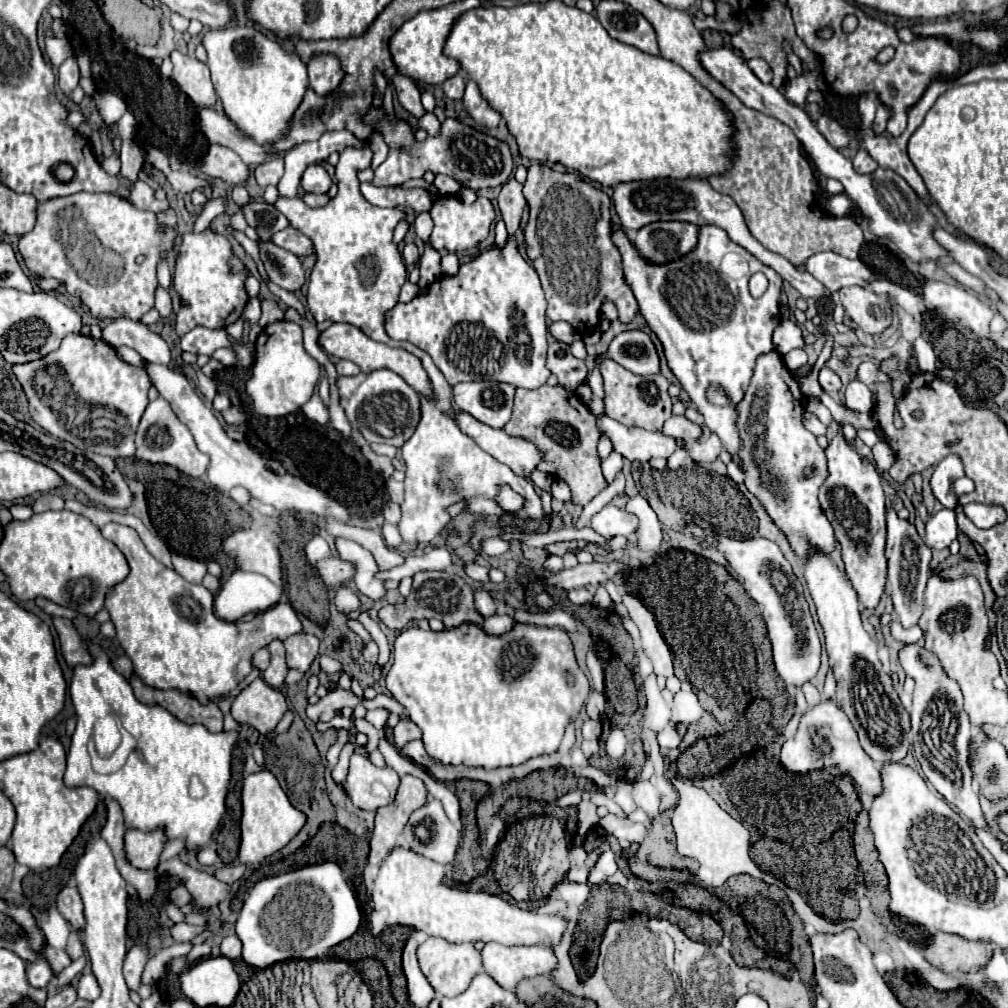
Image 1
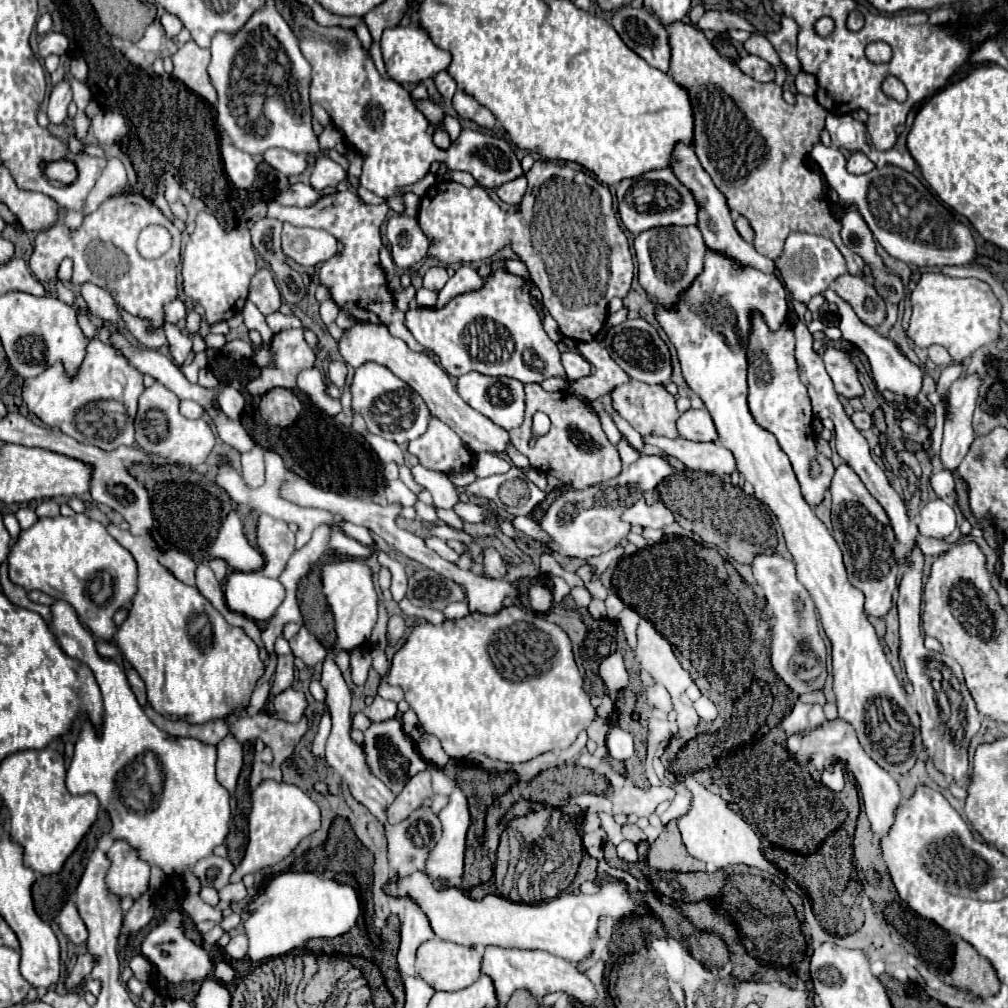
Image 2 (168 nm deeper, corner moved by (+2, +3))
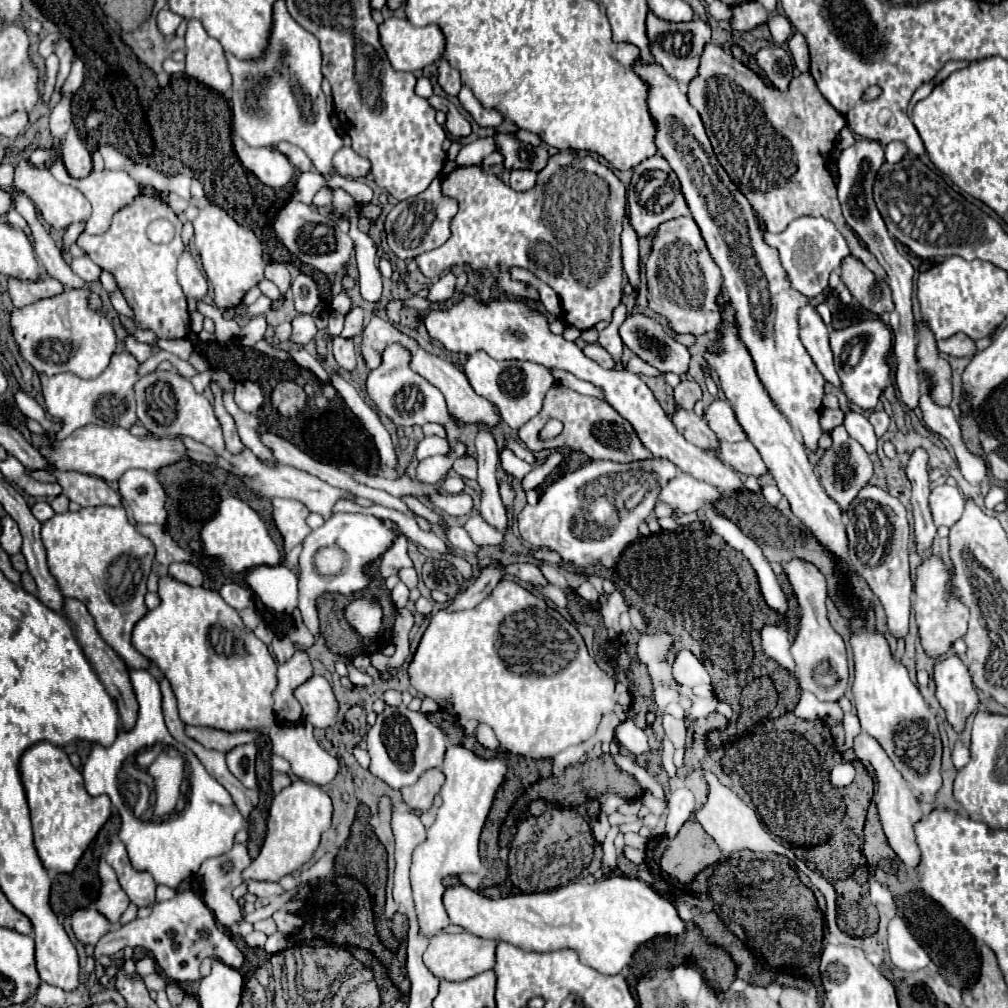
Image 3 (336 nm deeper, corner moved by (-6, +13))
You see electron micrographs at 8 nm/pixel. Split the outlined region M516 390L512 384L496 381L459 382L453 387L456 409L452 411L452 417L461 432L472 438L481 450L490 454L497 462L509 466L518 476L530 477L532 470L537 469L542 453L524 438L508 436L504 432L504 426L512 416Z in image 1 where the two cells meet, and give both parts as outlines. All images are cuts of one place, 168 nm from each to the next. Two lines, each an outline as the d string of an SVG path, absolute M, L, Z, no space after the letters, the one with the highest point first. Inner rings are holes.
M496 381L459 382L453 387L454 408L468 412L476 420L480 420L480 422L488 424L492 428L504 429L512 416L516 390L512 384Z
M455 409L452 411L452 417L463 434L472 438L480 446L481 450L490 454L497 462L502 462L505 466L509 466L513 473L518 474L520 477L530 477L532 470L537 469L542 453L531 442L524 440L524 438L508 436L504 429L492 428L492 426L480 422L480 420L476 420L468 412Z

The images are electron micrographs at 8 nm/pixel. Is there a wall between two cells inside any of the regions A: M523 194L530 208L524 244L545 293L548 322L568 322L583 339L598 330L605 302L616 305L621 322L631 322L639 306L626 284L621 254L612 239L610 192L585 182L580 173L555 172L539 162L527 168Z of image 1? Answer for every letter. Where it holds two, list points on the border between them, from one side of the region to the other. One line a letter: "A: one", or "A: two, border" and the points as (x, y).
A: one

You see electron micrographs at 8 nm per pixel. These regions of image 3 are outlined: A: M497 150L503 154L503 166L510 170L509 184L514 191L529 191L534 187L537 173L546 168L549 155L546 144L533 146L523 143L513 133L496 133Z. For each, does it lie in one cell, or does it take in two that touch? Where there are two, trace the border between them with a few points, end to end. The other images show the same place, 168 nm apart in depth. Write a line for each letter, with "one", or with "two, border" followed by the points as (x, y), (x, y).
A: two, border (510, 172), (513, 169), (528, 169), (536, 174)

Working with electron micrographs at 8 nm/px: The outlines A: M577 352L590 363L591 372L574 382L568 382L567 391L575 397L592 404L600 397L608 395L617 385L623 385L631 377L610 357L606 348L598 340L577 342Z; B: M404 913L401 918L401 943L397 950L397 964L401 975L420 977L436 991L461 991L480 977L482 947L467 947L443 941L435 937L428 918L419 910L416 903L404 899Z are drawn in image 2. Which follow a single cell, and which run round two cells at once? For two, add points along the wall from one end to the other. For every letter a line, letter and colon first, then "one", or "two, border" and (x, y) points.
A: one
B: two, border (434, 937), (426, 940), (416, 950), (414, 968), (419, 976)

